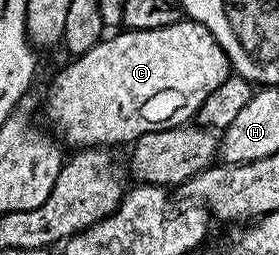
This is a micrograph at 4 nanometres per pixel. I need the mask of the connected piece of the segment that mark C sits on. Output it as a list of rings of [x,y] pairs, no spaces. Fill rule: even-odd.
[[[193,21],[143,31],[122,29],[111,35],[70,61],[74,63],[50,83],[46,119],[67,148],[110,149],[113,143],[133,144],[144,133],[189,124],[208,93],[232,74],[216,37]]]

